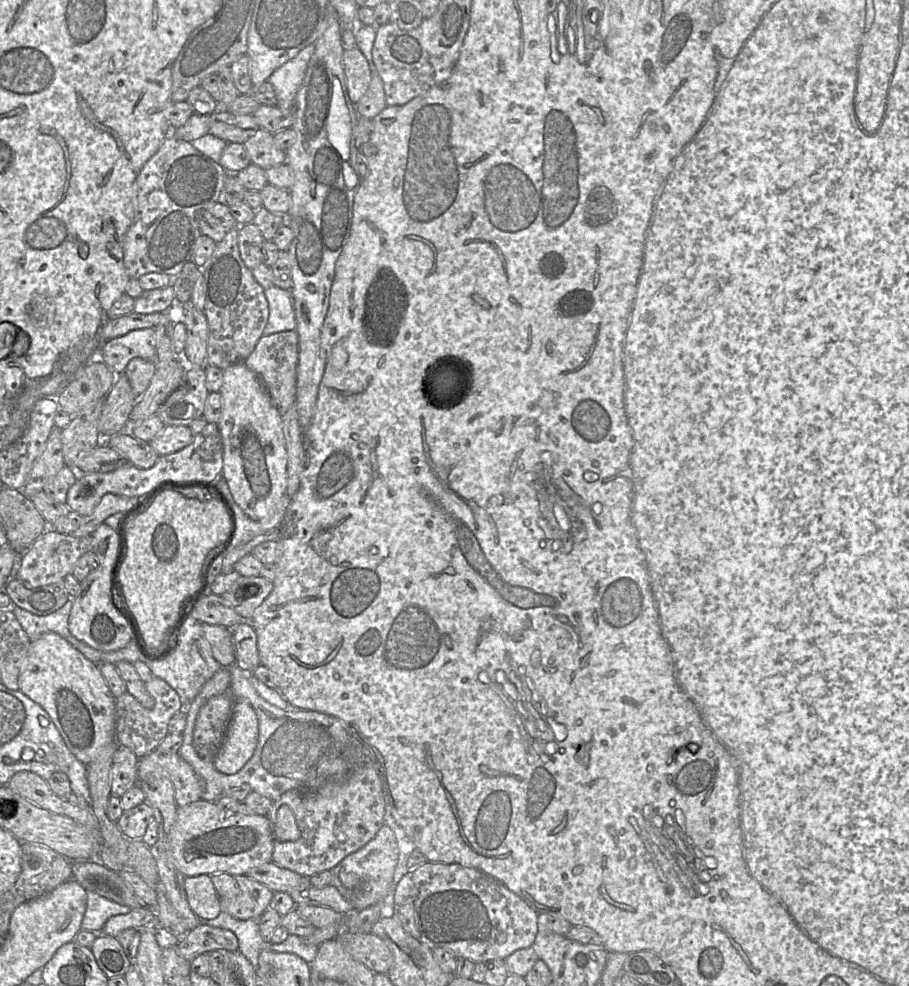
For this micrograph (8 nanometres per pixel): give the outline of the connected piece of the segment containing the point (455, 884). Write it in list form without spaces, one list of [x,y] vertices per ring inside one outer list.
[[[430,861],[409,870],[396,884],[394,917],[398,918],[405,931],[431,950],[443,948],[455,957],[474,963],[505,960],[516,950],[532,947],[539,931],[538,912],[496,879],[460,864]]]

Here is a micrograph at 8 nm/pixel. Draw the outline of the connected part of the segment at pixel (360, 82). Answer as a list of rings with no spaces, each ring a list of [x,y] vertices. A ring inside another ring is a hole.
[[[357,47],[344,50],[342,62],[347,94],[349,99],[356,104],[369,88],[371,82],[370,64]]]

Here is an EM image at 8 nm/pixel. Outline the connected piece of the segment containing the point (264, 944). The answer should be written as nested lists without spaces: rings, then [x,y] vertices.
[[[221,911],[216,918],[200,920],[200,922],[208,926],[232,931],[238,939],[238,950],[255,968],[260,952],[264,948],[269,948],[269,943],[260,934],[258,919],[239,920]]]

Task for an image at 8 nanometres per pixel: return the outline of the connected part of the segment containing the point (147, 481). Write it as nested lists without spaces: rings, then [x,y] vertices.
[[[207,423],[203,430],[193,437],[185,448],[168,455],[159,456],[157,462],[148,469],[134,465],[123,466],[111,472],[83,473],[77,470],[77,481],[69,488],[66,504],[81,516],[89,515],[106,493],[136,497],[136,503],[154,493],[161,485],[170,480],[207,480],[213,481],[222,473],[223,444],[217,424]]]

